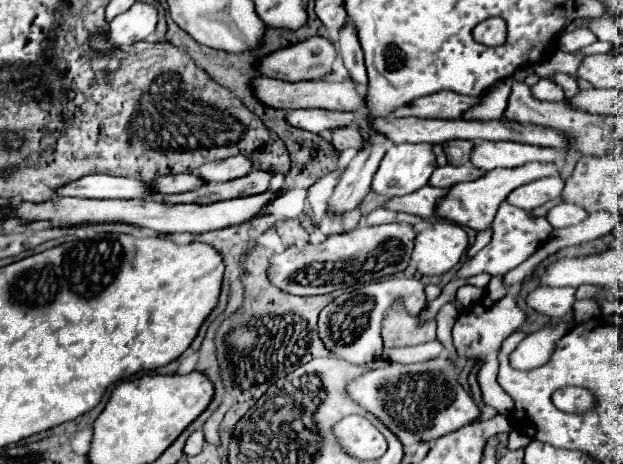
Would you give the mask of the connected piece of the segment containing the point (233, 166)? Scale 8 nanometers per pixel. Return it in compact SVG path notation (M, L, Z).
M232 156L232 158L226 158L226 160L204 164L198 170L198 174L206 182L228 182L228 180L246 176L250 170L252 170L252 162L248 162L246 156Z

